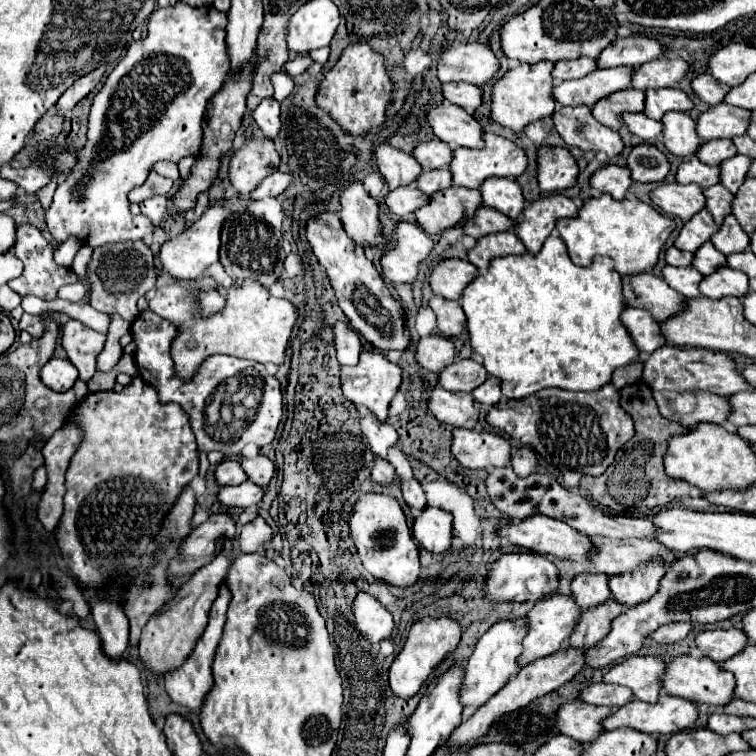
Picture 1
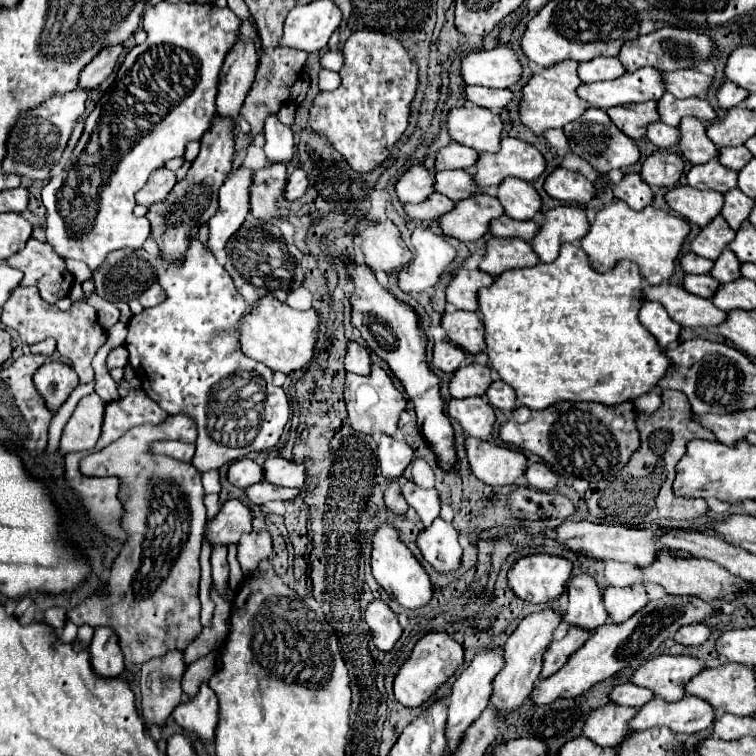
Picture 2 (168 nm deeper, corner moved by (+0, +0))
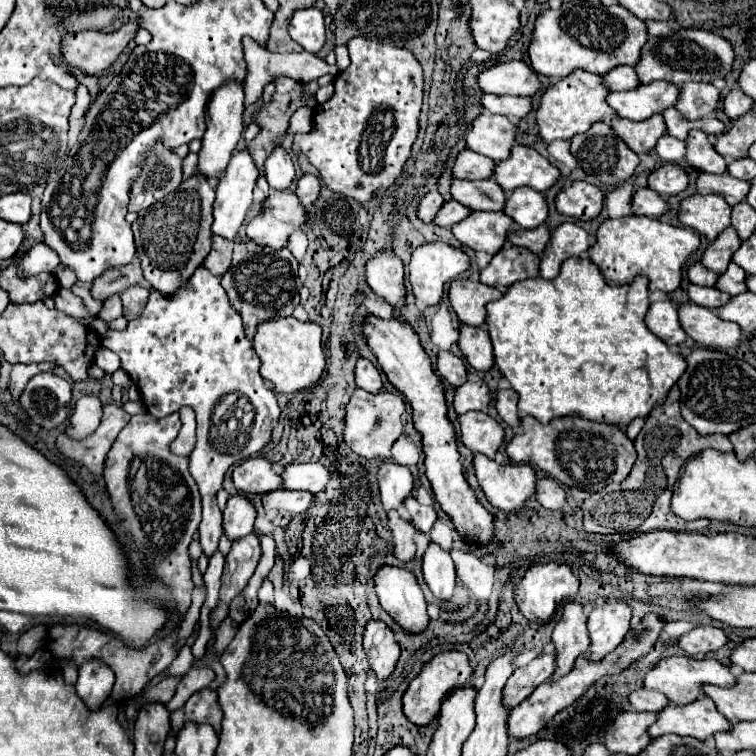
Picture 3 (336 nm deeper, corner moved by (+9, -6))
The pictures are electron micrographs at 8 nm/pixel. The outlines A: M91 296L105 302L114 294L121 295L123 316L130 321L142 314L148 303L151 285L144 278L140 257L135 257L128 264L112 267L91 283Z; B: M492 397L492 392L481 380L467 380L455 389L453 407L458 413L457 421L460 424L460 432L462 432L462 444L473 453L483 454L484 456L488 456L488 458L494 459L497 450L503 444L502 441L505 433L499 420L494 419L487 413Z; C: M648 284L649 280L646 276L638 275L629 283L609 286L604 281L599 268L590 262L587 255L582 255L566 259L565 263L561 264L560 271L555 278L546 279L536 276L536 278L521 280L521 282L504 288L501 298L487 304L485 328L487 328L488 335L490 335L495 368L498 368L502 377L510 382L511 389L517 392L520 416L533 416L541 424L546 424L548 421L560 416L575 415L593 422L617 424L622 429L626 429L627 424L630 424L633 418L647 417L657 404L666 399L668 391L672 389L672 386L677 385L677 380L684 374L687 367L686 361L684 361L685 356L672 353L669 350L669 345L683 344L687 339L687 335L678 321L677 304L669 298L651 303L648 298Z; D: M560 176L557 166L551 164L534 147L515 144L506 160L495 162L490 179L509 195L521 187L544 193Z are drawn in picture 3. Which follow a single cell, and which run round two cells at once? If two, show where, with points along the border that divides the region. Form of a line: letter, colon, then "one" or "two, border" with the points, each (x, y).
A: two, border (148, 289), (140, 285), (130, 286), (121, 295)
B: two, border (486, 411), (471, 410), (458, 415)
C: two, border (651, 303), (647, 307), (643, 322), (654, 335), (668, 345)
D: one

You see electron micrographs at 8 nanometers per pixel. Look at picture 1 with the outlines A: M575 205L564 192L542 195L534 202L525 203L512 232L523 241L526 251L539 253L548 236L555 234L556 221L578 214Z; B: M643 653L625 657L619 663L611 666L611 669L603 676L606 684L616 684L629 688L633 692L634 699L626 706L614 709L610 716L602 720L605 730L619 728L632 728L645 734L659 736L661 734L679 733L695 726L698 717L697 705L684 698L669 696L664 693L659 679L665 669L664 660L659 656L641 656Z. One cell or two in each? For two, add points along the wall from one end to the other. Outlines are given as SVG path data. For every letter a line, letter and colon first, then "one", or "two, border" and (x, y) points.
A: one
B: two, border (662, 691), (653, 703), (634, 699)

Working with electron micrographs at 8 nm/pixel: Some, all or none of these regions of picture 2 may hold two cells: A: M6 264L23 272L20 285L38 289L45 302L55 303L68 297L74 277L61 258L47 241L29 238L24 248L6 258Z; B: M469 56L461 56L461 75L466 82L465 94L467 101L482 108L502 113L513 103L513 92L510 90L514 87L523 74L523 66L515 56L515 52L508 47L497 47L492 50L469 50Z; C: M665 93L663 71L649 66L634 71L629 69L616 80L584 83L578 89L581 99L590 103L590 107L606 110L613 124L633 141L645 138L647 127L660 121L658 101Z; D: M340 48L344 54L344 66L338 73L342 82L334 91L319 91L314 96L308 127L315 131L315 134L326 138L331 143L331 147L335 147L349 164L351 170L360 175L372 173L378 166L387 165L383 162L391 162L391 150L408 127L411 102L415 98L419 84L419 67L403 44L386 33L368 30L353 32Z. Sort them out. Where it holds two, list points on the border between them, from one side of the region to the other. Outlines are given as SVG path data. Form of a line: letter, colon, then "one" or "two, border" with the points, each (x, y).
A: one
B: two, border (466, 85), (482, 84), (488, 87), (509, 89)
C: two, border (657, 101), (627, 103), (605, 109)
D: one

